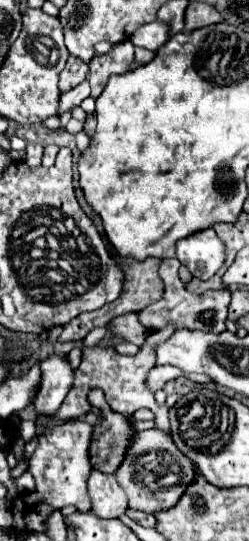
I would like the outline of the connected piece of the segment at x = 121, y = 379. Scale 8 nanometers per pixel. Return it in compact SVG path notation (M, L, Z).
M168 324L166 328L154 332L148 336L148 340L140 346L140 352L136 356L122 356L112 348L84 348L84 358L80 362L80 366L76 368L76 378L74 378L74 386L70 388L66 400L62 402L60 410L56 414L50 414L50 418L60 418L60 420L72 420L72 418L82 418L88 410L90 410L90 402L88 402L88 392L92 388L100 388L106 396L106 402L110 404L110 408L114 412L120 414L134 414L140 408L150 408L155 413L154 422L160 430L168 432L170 430L170 420L167 406L160 406L154 400L154 392L148 390L146 386L146 378L148 372L156 366L156 358L154 358L154 346L158 342L164 342L166 338L170 338L170 334L174 332L174 326Z

